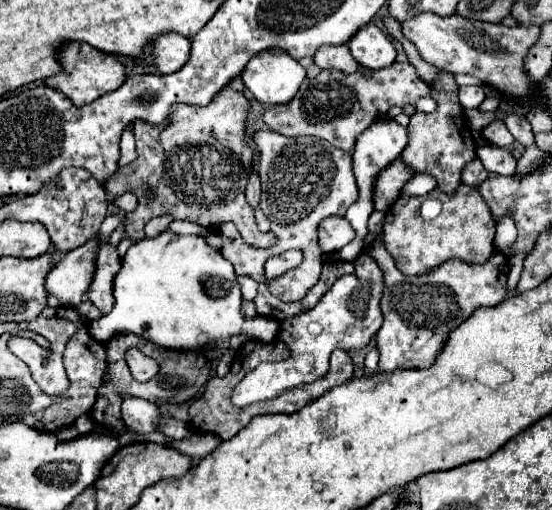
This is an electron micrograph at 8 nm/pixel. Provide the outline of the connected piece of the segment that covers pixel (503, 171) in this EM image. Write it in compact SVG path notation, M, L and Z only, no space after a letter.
M483 145L477 149L477 157L481 159L481 163L485 165L485 169L489 173L495 173L495 175L513 175L515 173L517 159L507 149Z

